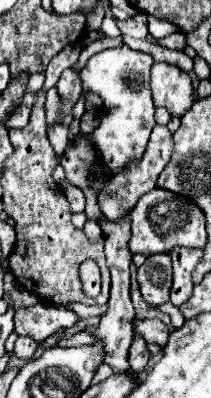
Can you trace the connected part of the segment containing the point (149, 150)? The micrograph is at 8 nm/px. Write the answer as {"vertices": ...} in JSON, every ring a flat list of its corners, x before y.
{"vertices":[[156,125,152,135,150,135,150,141,148,141,148,147,146,147,144,155,140,159,130,159,128,167,124,167,120,173,116,173,116,177,112,177,108,187,104,187,104,193,100,195,100,209,102,209,102,213,108,219,120,219,126,211,134,209,138,199,144,193,148,193,148,191,152,191,156,187,156,179,162,173,162,169,168,165,172,151,174,151,172,133,168,131,166,125]]}

